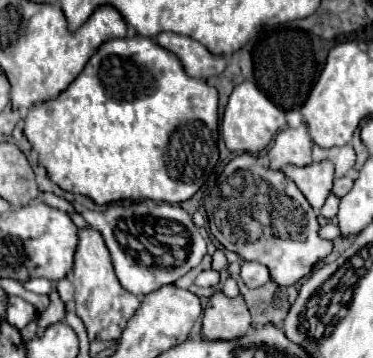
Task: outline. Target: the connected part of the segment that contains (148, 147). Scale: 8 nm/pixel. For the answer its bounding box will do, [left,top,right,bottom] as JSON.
[25,36,219,204]

